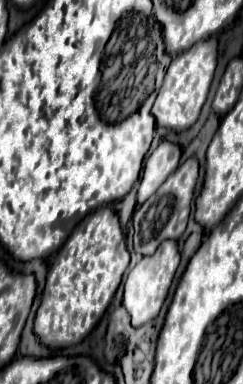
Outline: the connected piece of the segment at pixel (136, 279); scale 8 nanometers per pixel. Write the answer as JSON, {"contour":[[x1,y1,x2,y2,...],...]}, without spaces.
{"contour":[[164,240,160,244,160,248,156,248,154,254,142,256,136,262,136,266,128,272,128,276,124,280,124,300,122,300,122,304,132,318,132,326,142,326,144,322,150,322,158,316,178,264,180,264,180,252,178,252,176,240]]}

